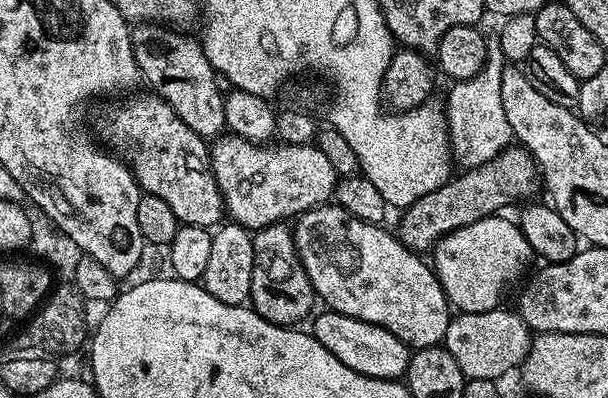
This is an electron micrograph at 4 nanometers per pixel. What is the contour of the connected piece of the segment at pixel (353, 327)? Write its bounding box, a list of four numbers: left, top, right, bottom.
[310,310,410,380]

